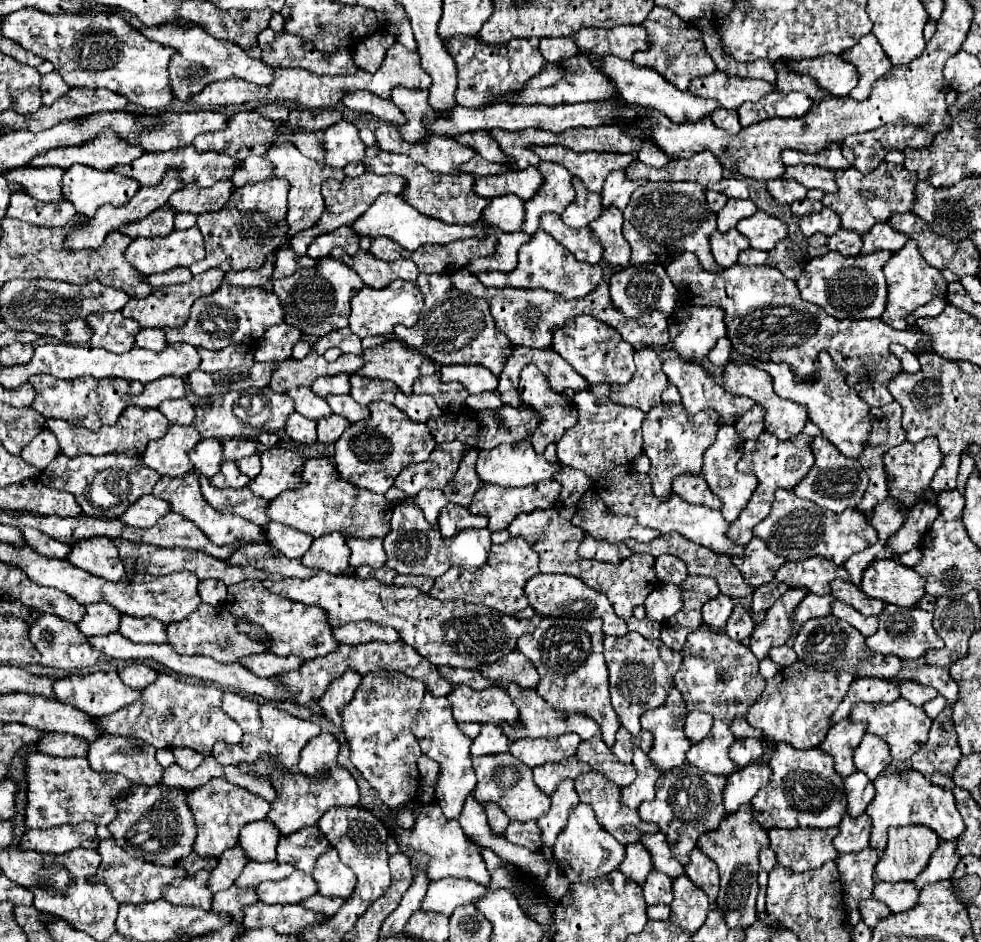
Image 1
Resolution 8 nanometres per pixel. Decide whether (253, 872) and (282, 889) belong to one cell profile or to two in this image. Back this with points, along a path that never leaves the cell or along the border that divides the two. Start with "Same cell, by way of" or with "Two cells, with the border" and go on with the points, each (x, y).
Two cells, with the border (256, 889), (257, 886), (261, 884), (261, 882), (283, 880), (283, 878), (287, 878), (287, 876), (290, 876), (296, 869)

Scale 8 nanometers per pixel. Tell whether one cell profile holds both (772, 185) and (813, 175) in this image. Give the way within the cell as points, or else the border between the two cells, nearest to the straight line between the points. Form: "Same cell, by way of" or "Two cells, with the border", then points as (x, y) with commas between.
Two cells, with the border (781, 179), (798, 182), (808, 190)

